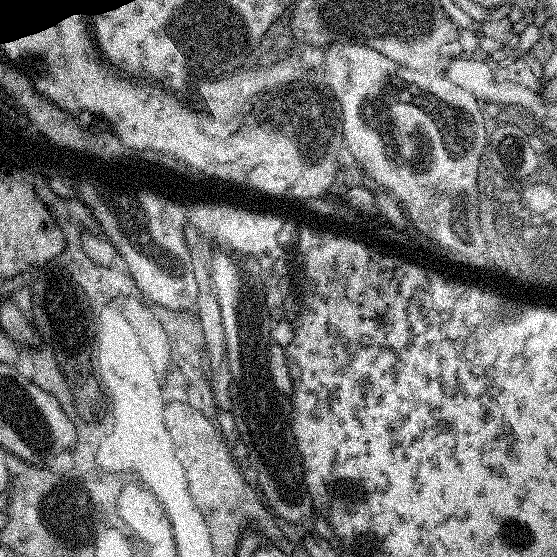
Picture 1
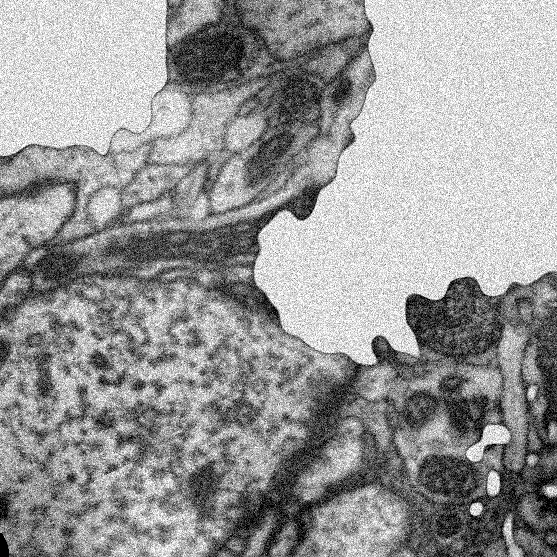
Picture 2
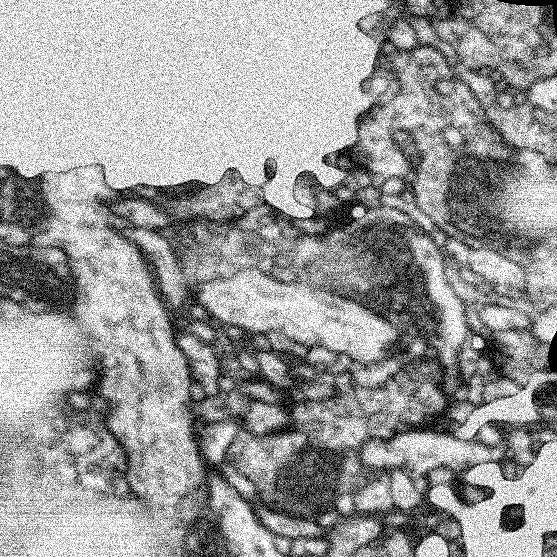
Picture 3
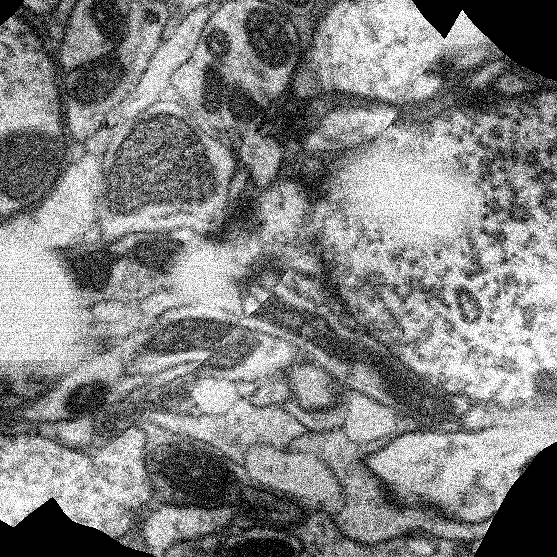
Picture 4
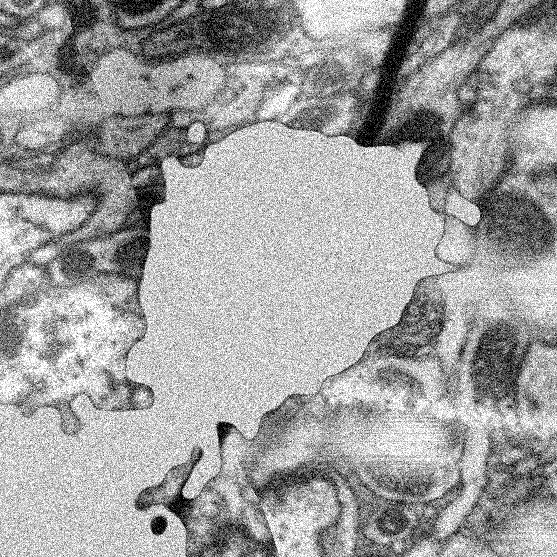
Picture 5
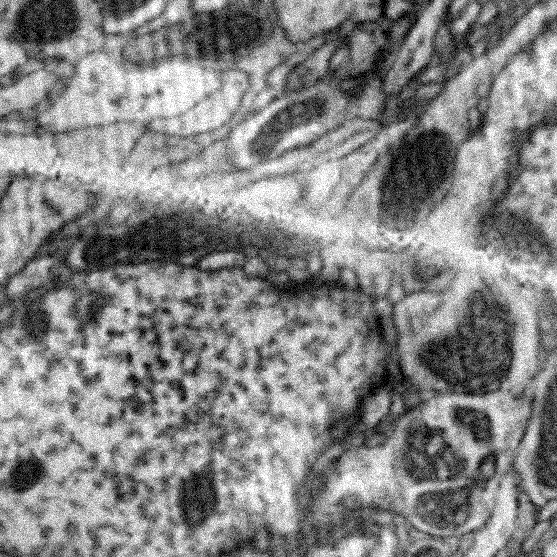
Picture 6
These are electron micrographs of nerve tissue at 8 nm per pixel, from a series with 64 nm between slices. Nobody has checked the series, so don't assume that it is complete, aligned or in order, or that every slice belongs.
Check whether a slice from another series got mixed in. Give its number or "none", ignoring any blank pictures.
3

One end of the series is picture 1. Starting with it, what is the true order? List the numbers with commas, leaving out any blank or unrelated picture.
1, 6, 5, 2, 4

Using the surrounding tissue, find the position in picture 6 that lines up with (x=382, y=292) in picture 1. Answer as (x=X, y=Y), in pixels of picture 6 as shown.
(x=280, y=367)

